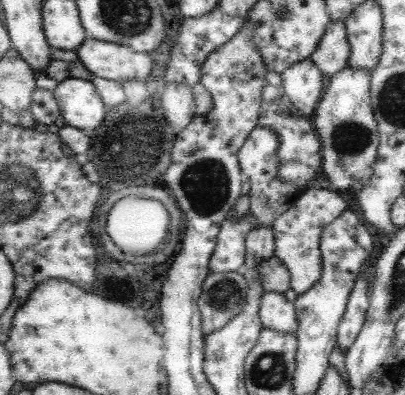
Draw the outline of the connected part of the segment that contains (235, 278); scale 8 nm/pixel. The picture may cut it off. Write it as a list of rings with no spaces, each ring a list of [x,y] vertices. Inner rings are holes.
[[[210,271],[201,287],[202,296],[197,301],[206,338],[210,331],[222,329],[242,311],[248,286],[245,276],[237,271]]]

